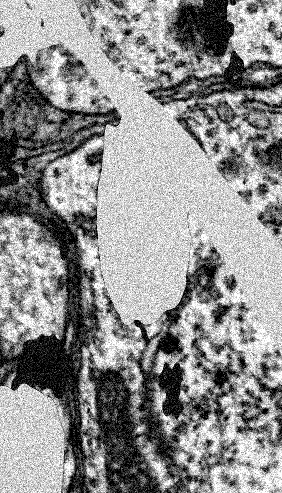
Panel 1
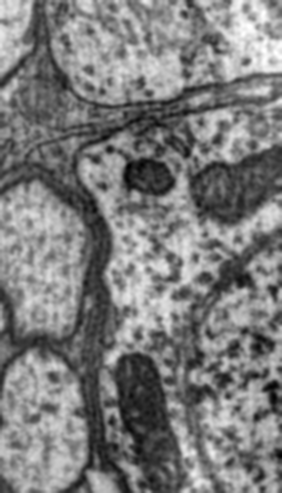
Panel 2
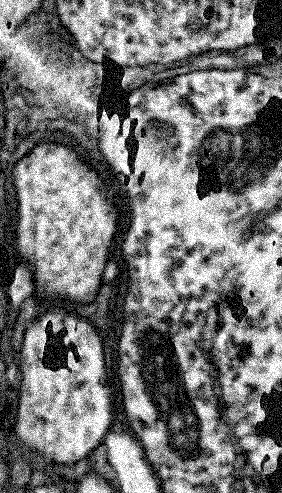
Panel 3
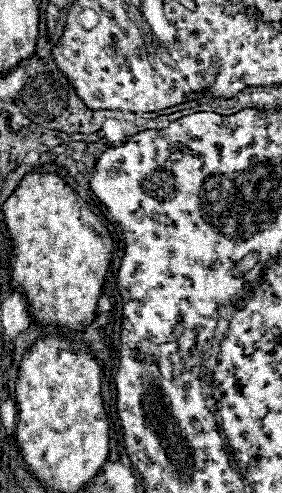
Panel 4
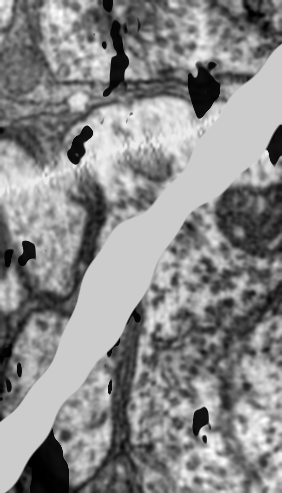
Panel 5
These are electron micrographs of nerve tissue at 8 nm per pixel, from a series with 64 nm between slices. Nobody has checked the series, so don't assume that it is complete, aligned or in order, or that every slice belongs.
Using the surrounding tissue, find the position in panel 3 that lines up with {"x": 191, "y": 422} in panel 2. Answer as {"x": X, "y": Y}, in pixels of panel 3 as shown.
{"x": 211, "y": 393}

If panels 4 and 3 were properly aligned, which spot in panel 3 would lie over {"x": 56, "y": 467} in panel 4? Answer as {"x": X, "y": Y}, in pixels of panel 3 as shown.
{"x": 57, "y": 429}

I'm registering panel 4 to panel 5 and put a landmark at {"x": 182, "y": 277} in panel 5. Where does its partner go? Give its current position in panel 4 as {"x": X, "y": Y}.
{"x": 171, "y": 275}

